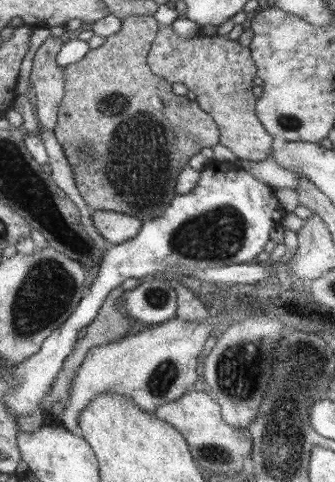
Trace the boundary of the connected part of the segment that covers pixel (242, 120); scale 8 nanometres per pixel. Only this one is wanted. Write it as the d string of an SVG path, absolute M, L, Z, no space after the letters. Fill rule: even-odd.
M160 26L155 39L150 44L148 65L152 73L165 82L182 84L193 92L195 102L219 127L218 143L241 160L262 161L271 153L271 138L256 117L256 100L251 92L253 77L256 76L256 63L251 50L241 46L236 40L221 36L200 36L181 38L170 26Z

